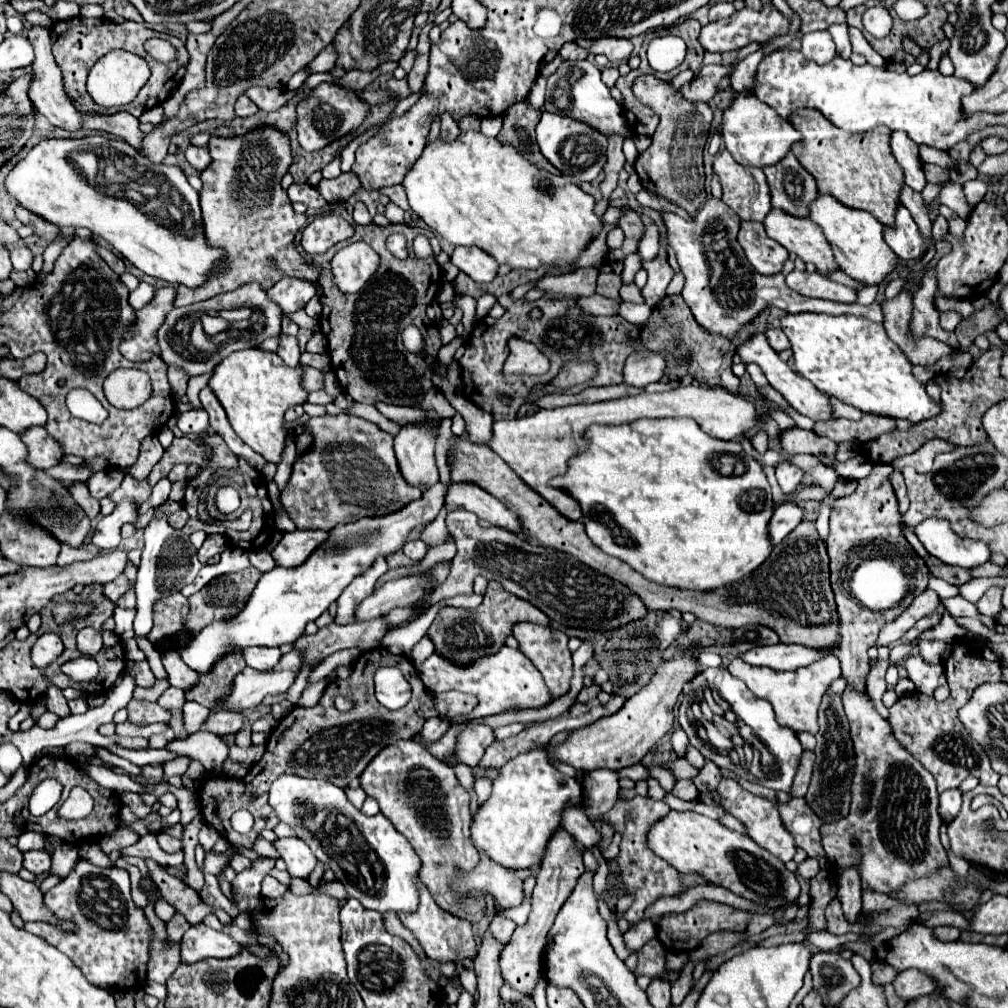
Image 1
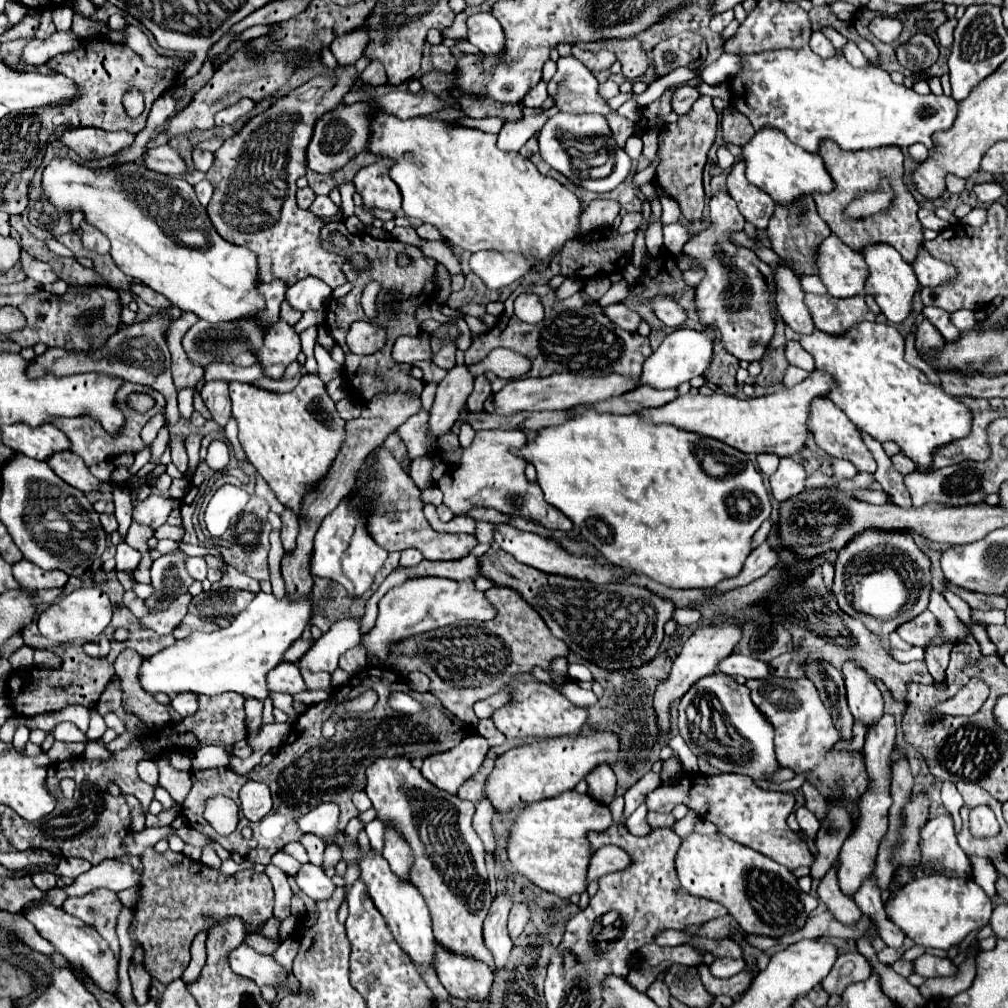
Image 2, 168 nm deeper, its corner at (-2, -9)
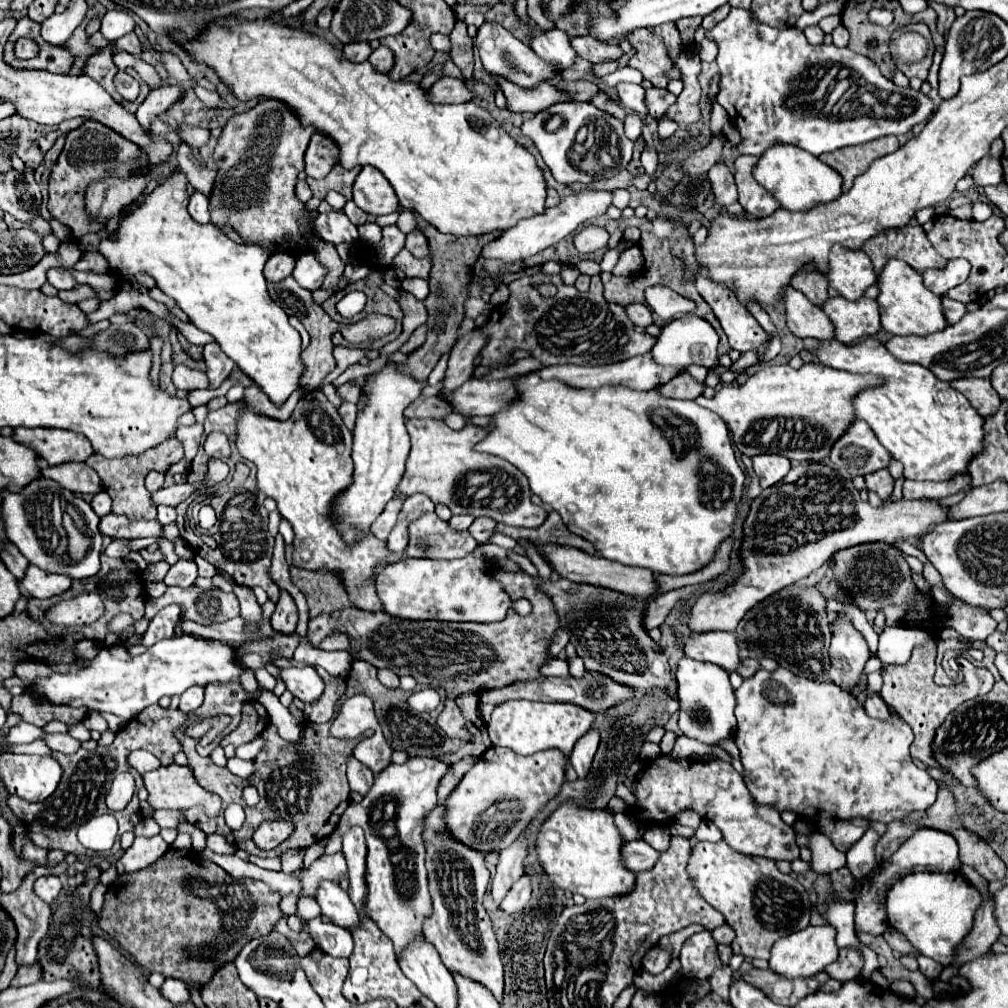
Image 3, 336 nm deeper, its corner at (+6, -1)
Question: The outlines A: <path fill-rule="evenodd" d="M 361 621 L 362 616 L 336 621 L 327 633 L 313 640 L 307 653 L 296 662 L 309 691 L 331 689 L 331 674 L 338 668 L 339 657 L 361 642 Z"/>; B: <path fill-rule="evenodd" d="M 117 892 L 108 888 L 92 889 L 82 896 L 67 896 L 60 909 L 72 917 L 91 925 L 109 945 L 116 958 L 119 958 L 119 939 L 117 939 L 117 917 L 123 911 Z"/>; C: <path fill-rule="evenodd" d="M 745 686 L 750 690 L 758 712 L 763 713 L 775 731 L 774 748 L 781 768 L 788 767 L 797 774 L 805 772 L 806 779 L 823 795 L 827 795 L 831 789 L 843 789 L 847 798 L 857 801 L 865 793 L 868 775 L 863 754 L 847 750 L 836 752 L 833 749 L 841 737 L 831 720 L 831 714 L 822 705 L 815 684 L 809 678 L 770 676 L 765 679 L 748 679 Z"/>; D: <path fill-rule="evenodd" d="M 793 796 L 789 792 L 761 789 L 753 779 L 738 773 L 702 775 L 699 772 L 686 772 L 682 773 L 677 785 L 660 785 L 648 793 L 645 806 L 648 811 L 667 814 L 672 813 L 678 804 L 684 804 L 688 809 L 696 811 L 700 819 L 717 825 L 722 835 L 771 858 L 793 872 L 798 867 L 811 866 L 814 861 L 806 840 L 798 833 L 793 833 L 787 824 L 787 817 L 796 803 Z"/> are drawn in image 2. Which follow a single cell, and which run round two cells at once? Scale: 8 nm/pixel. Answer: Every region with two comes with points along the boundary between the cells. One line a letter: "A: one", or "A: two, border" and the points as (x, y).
A: two, border (302, 674), (305, 671), (325, 671), (330, 674)
B: one
C: one
D: one

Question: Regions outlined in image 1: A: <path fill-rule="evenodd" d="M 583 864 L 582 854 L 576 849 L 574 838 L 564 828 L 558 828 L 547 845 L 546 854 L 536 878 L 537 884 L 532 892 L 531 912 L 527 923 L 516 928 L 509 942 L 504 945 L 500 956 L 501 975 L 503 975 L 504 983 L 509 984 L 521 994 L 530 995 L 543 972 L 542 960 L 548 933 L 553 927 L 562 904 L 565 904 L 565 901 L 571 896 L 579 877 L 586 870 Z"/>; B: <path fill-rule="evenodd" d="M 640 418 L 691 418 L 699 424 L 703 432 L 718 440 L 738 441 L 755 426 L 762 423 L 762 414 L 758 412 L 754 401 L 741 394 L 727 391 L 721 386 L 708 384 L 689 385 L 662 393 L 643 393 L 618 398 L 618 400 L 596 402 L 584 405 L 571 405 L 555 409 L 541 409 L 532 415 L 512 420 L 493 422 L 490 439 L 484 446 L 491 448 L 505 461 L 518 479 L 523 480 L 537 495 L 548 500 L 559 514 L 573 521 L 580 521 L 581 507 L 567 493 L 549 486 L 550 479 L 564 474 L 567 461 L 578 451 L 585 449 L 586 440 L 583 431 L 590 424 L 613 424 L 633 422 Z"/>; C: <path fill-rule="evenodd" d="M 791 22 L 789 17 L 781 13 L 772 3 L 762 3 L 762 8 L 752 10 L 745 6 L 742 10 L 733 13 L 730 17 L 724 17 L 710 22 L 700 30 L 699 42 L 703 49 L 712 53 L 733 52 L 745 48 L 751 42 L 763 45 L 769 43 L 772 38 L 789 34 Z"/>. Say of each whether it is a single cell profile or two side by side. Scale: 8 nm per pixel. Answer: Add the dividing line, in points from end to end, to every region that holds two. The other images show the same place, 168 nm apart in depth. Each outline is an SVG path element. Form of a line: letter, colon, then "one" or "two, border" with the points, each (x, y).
A: one
B: one
C: one

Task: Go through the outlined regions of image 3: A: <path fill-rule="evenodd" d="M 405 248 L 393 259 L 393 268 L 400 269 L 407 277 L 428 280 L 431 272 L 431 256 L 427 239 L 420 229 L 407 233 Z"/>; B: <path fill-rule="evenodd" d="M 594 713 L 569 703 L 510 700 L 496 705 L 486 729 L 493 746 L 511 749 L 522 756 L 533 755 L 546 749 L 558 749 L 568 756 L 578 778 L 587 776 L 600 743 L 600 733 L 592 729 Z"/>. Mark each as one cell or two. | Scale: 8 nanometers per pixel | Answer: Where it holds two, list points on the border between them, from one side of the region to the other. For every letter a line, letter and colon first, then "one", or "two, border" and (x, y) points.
A: two, border (405, 248), (418, 258), (429, 256)
B: two, border (591, 728), (574, 743), (573, 748), (567, 755)

